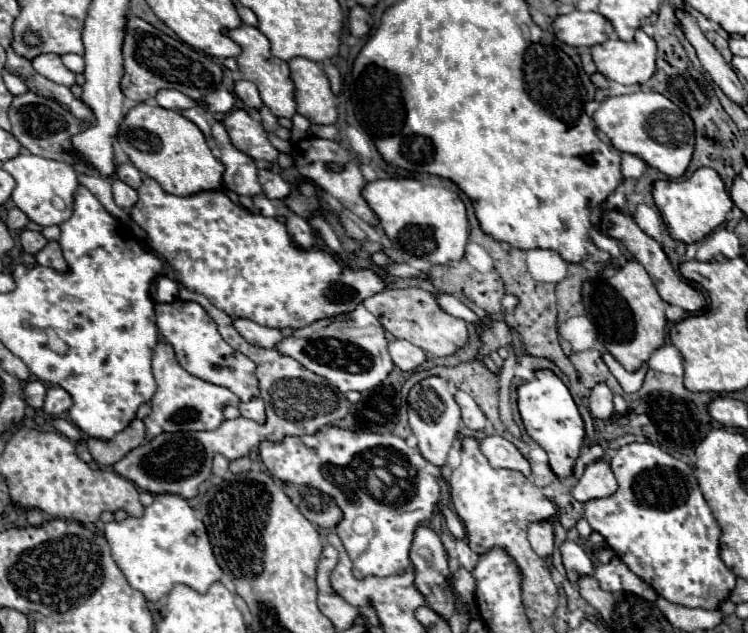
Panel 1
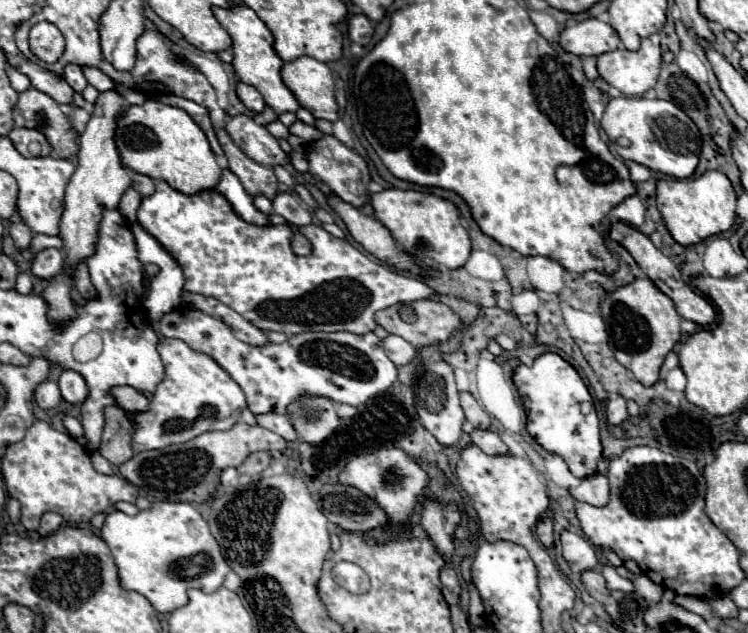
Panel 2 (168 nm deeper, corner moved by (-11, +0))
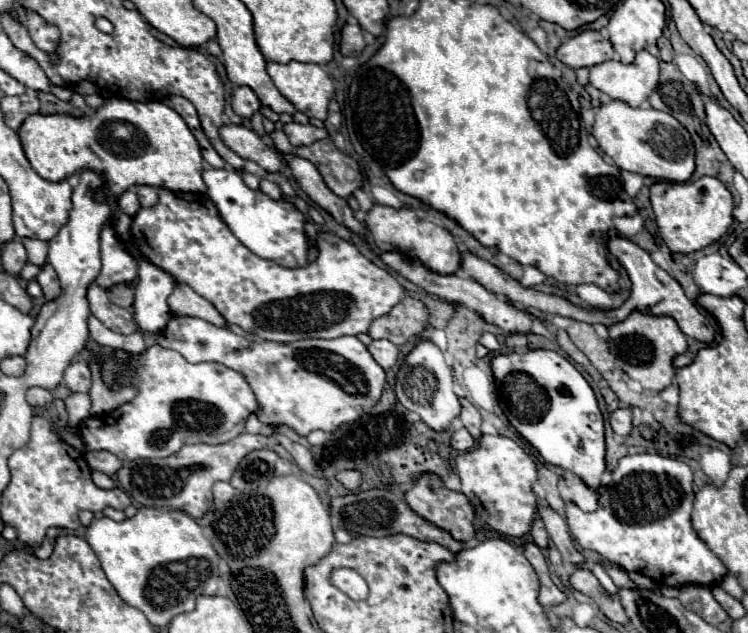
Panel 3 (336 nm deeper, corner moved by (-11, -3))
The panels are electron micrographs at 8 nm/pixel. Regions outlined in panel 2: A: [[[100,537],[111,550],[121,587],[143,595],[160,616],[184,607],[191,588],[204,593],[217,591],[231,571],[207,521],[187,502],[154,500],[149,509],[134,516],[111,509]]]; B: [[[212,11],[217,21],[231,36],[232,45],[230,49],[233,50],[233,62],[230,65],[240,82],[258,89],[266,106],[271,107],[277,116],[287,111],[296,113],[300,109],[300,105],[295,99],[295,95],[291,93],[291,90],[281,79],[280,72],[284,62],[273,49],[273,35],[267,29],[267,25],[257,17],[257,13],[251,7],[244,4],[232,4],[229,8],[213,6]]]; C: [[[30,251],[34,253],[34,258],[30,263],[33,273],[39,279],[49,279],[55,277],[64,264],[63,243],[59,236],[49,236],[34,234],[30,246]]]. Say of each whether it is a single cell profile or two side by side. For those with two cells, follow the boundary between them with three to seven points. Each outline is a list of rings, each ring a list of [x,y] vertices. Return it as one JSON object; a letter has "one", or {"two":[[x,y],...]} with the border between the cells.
{"A":"one","B":"one","C":{"two":[[62,251],[59,248],[44,248],[34,256]]}}

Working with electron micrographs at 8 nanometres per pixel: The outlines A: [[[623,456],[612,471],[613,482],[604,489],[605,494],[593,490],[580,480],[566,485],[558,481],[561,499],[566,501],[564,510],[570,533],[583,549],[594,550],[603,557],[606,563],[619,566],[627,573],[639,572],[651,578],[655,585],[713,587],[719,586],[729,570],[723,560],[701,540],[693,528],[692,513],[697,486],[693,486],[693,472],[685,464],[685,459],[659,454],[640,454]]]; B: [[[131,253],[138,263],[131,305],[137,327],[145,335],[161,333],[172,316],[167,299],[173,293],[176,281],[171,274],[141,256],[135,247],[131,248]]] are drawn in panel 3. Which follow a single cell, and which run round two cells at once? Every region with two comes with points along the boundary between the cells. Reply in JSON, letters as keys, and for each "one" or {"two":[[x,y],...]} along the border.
{"A":{"two":[[601,494],[599,505],[593,511],[584,511],[574,502],[566,501]]},"B":"one"}

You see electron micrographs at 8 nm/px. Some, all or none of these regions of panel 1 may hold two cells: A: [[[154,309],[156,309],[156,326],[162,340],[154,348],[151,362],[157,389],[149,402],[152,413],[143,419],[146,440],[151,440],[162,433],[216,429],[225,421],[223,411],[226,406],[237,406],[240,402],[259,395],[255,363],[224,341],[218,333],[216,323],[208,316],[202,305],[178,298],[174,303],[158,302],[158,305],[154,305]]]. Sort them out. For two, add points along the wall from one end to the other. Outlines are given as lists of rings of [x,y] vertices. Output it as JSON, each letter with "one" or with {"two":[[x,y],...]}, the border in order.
{"A":{"two":[[161,340],[171,346],[175,358],[191,374],[229,388],[241,401]]}}

